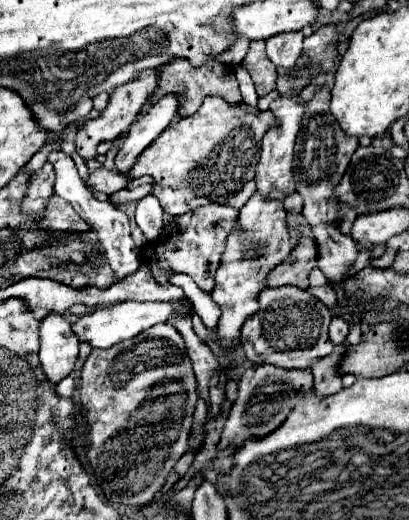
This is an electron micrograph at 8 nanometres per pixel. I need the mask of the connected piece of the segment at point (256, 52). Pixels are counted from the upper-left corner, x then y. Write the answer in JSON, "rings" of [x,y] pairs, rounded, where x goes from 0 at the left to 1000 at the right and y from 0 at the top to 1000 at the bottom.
{"rings":[[[643,77],[614,81],[614,92],[594,115],[594,127],[609,135],[633,185],[648,185],[672,169],[677,135],[672,135],[672,123],[648,108],[648,81]]]}

